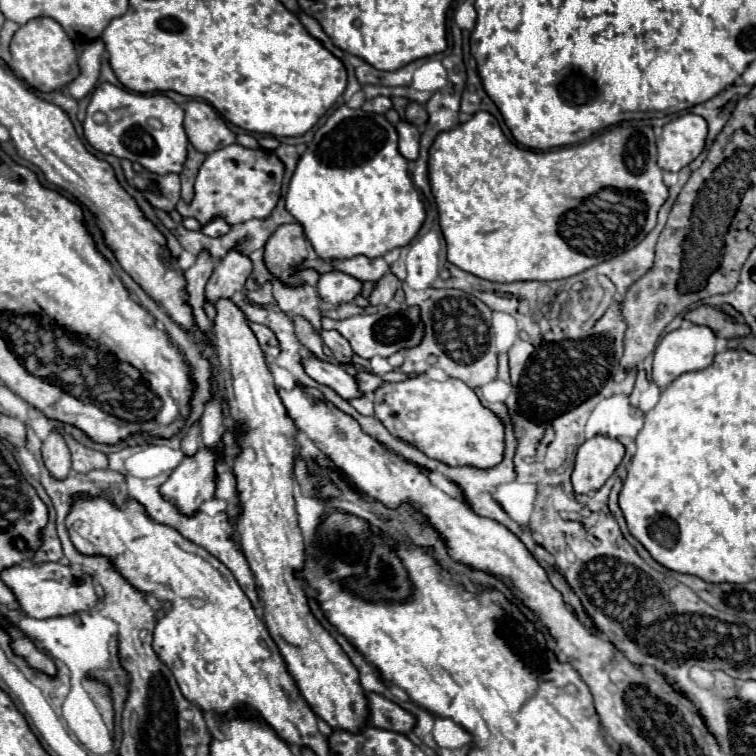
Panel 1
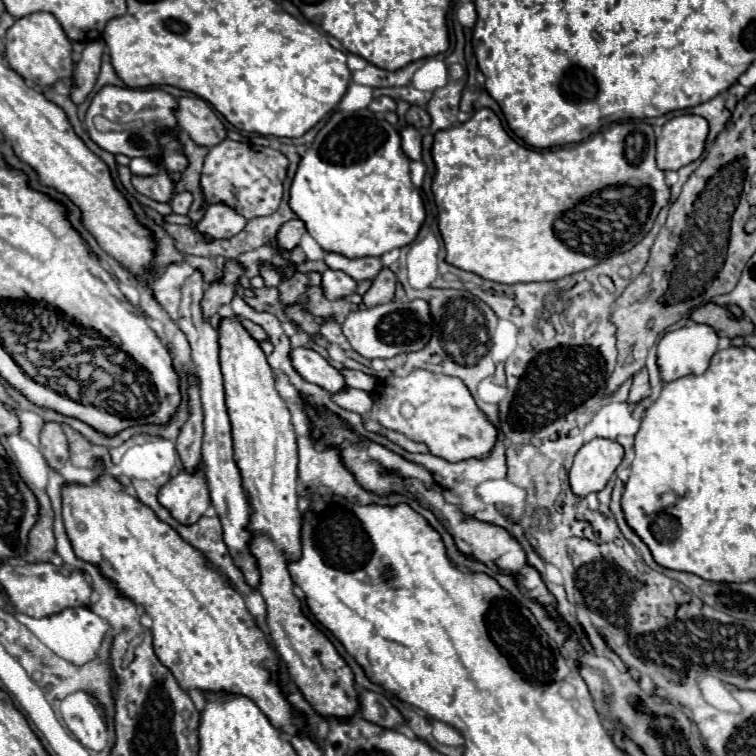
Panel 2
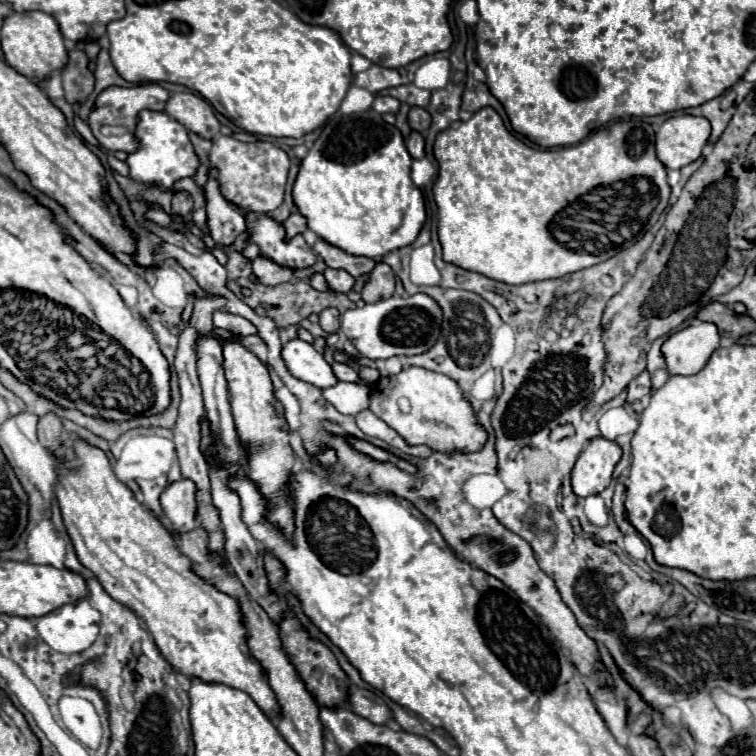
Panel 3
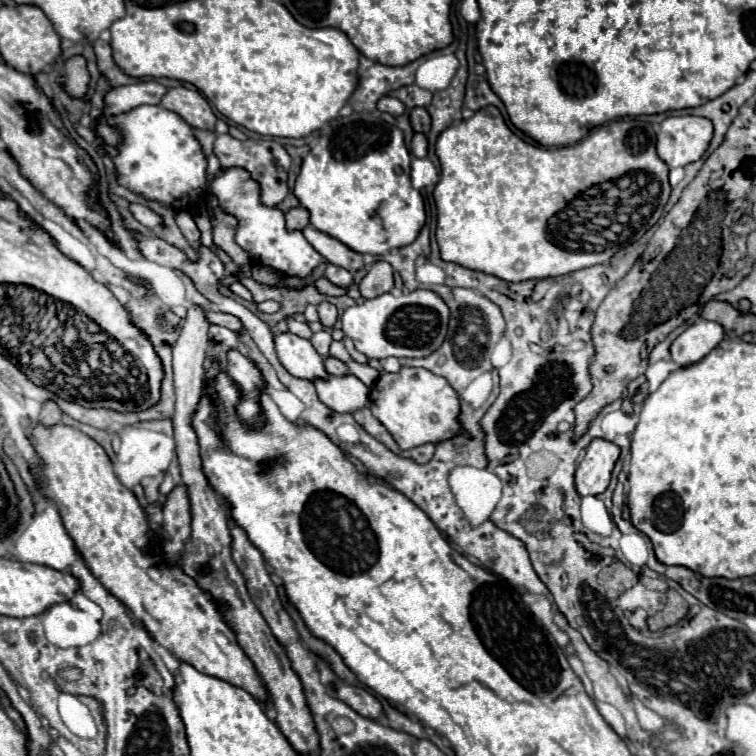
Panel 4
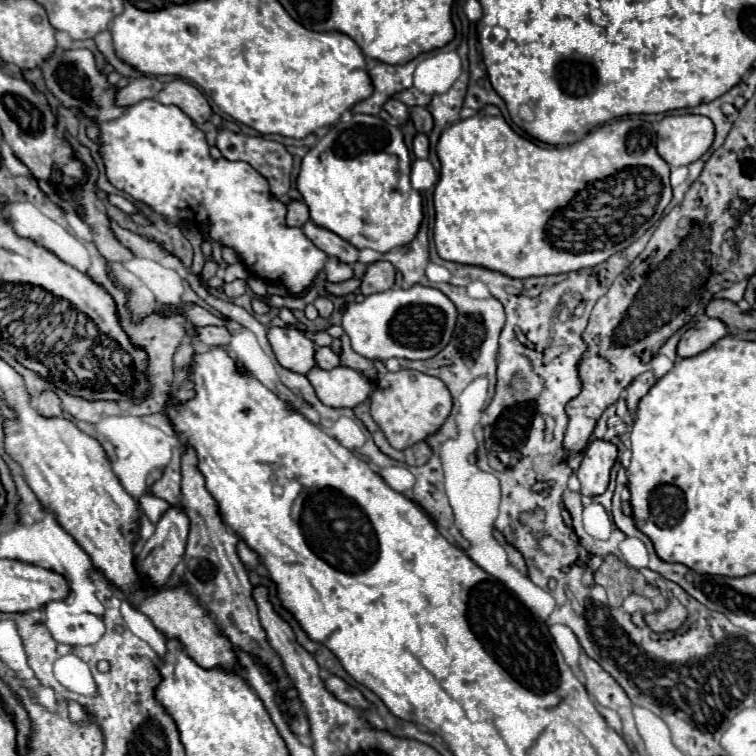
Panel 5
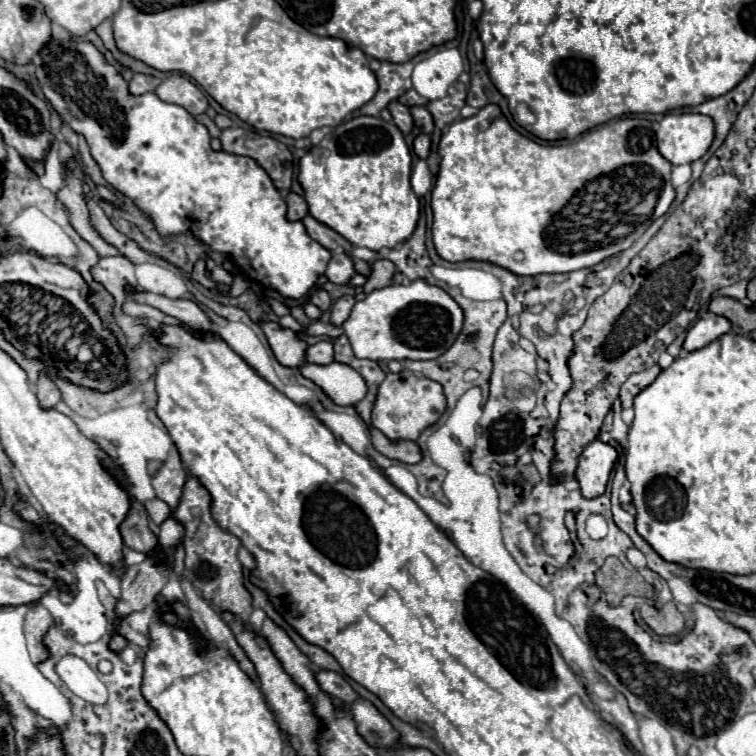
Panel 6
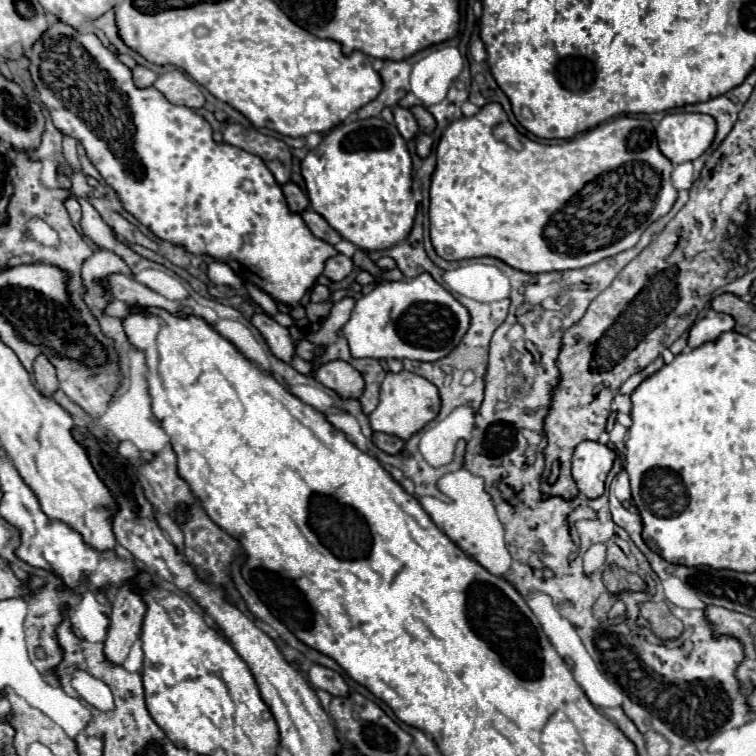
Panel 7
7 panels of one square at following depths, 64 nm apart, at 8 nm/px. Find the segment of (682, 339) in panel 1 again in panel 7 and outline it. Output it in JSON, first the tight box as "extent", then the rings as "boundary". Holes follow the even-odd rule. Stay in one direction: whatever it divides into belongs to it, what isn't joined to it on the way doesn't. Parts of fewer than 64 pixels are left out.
{"extent":[688,312,734,348],"boundary":[[[712,312],[710,318],[702,318],[698,320],[692,330],[690,330],[690,338],[688,338],[688,346],[690,348],[698,348],[702,346],[704,342],[710,342],[710,340],[716,340],[724,330],[732,330],[734,328],[734,318],[728,316],[728,314],[718,314],[718,312]]]}

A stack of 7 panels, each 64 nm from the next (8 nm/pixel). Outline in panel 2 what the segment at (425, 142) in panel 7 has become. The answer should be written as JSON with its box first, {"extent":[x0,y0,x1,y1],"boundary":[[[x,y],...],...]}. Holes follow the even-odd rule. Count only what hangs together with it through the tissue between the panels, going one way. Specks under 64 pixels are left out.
{"extent":[400,126,422,160],"boundary":[[[408,126],[400,130],[400,136],[402,136],[402,148],[406,156],[410,160],[420,160],[422,158],[422,134],[416,128]]]}

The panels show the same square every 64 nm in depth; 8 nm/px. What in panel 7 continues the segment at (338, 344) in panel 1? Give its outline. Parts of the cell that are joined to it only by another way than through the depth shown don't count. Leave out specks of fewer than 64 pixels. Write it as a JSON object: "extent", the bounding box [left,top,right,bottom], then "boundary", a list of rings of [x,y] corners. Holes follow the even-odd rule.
{"extent":[310,284,330,302],"boundary":[[[314,284],[310,290],[310,300],[312,302],[324,302],[330,298],[330,290],[324,284]]]}

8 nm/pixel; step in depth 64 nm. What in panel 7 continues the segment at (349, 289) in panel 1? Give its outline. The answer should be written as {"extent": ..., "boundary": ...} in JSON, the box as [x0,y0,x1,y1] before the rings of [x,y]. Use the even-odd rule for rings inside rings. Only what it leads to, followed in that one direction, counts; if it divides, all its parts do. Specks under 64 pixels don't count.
{"extent":[324,254,354,282],"boundary":[[[336,254],[336,256],[332,256],[332,258],[326,260],[326,264],[324,264],[324,276],[330,278],[330,280],[334,280],[334,282],[340,282],[340,280],[344,280],[352,272],[352,268],[354,268],[354,264],[352,264],[352,260],[348,256]]]}

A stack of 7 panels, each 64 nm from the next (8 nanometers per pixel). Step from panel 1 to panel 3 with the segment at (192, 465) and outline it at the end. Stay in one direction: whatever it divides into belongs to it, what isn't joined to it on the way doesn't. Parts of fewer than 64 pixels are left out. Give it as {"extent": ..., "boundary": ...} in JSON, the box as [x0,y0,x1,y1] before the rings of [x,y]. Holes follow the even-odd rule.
{"extent":[160,480,196,536],"boundary":[[[178,480],[176,484],[170,484],[160,496],[164,516],[168,518],[174,536],[196,528],[194,494],[196,494],[196,486],[192,484],[192,480]]]}

